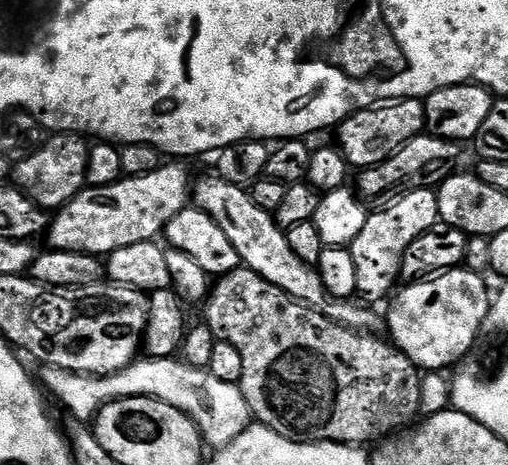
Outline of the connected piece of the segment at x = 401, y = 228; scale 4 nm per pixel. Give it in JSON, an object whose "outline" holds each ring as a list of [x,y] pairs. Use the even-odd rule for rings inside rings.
{"outline":[[[413,189],[396,196],[392,201],[395,201],[392,205],[387,205],[376,213],[374,210],[368,216],[365,227],[361,227],[361,235],[357,235],[357,239],[353,239],[349,246],[353,255],[353,267],[357,269],[358,296],[368,297],[371,301],[392,296],[396,288],[395,281],[399,277],[399,263],[409,243],[413,243],[417,235],[429,231],[429,227],[439,221],[435,189]]]}

